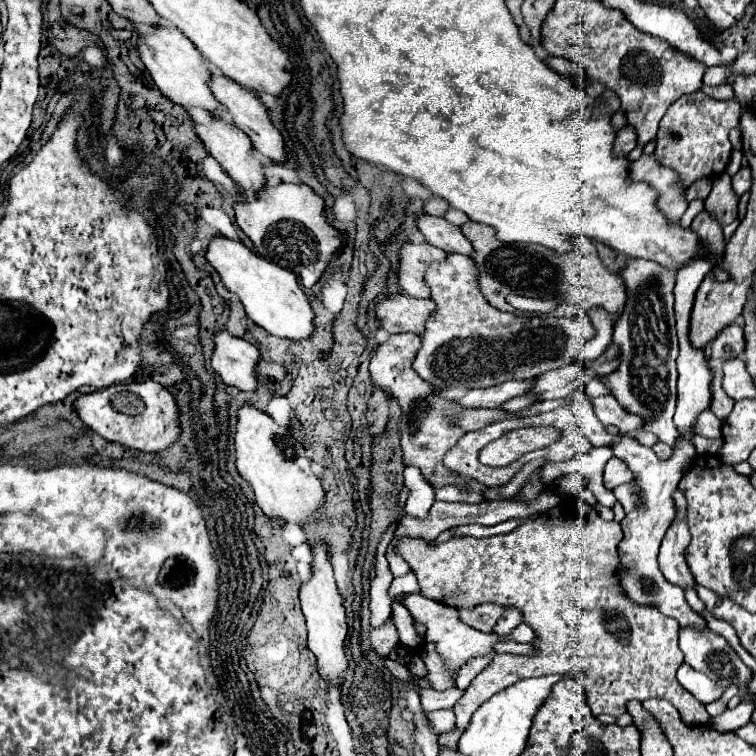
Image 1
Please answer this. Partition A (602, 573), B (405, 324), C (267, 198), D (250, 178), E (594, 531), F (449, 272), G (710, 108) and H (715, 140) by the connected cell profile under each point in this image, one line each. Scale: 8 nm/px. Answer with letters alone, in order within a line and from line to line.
A E
B
C
D
F
G H

